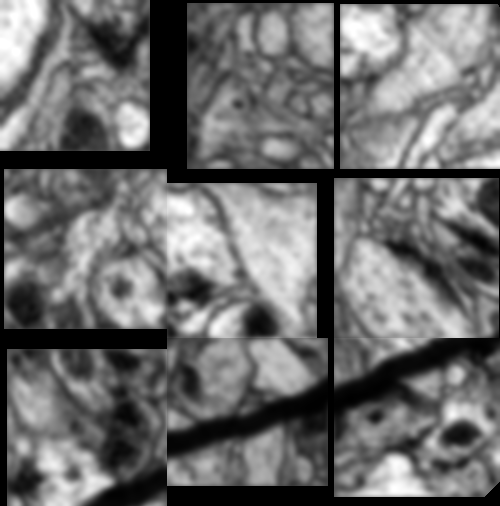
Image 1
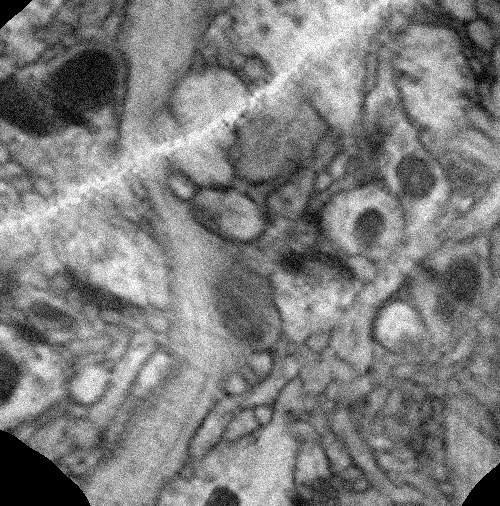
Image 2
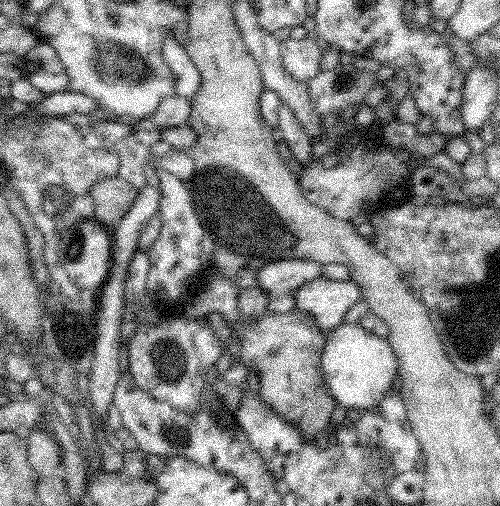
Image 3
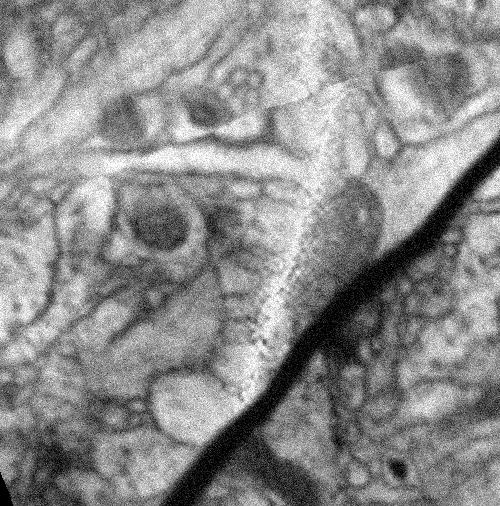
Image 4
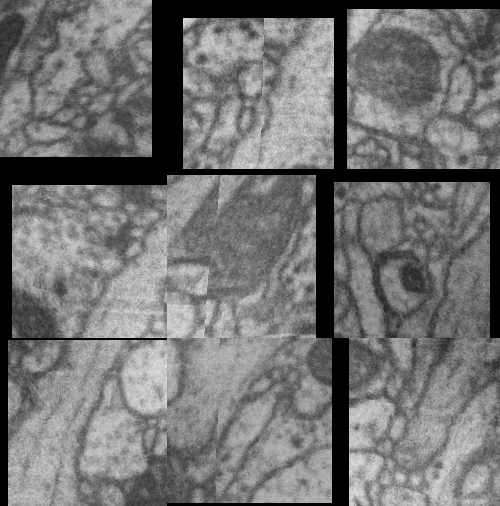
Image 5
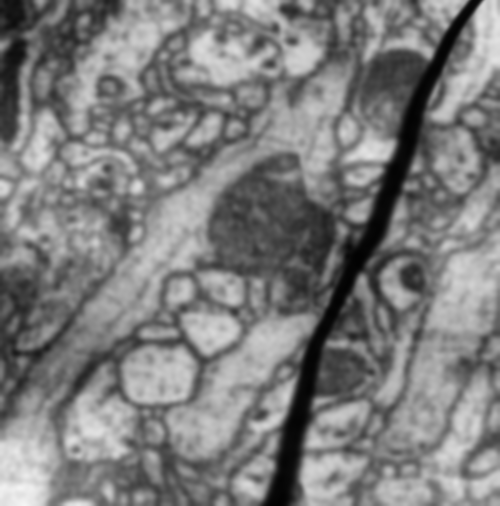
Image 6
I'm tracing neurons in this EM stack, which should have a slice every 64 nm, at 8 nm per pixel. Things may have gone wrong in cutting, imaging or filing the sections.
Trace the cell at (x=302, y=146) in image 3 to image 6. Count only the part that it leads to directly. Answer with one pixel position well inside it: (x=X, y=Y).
(x=210, y=127)

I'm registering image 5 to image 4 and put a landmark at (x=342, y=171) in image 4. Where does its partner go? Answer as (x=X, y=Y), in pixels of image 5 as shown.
(x=310, y=182)

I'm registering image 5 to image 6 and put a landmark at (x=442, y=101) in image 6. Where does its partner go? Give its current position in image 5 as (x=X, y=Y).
(x=472, y=103)

